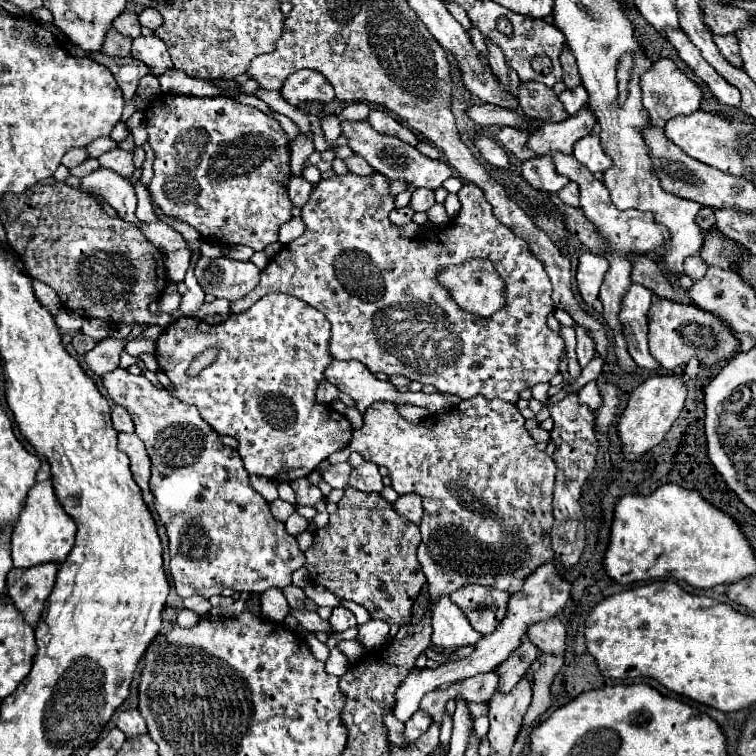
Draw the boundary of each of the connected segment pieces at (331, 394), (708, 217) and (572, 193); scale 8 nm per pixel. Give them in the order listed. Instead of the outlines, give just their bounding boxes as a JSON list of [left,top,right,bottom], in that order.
[[316,381,339,404],[695,208,715,230],[557,182,579,206]]

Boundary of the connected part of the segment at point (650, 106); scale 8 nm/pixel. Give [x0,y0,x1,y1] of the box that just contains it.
[639,58,703,122]

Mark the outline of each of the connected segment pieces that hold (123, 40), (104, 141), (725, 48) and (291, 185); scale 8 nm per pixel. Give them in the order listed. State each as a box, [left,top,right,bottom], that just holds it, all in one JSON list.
[[103,28,131,56],[87,136,117,158],[715,36,743,68],[287,176,313,208]]

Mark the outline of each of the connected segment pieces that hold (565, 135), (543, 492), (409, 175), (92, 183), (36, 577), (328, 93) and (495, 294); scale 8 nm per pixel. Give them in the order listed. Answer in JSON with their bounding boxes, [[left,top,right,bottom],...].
[[527,104,597,156],[349,396,555,598],[341,120,451,212],[81,168,139,228],[7,564,57,628],[279,70,335,106],[439,260,505,316]]

